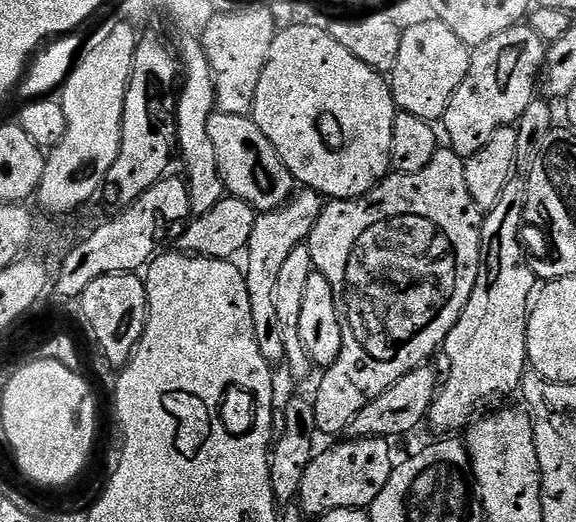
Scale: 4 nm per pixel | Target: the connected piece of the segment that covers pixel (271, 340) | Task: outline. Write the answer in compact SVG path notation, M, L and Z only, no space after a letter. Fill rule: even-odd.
M298 190L281 208L274 208L271 212L254 217L252 238L248 238L244 253L244 275L252 302L252 330L256 330L256 346L260 346L260 354L264 354L264 358L272 366L278 366L278 363L281 365L286 358L284 333L280 330L280 313L276 311L274 297L276 286L280 283L280 270L291 256L292 250L296 250L298 244L309 241L323 207L323 197L318 193Z

